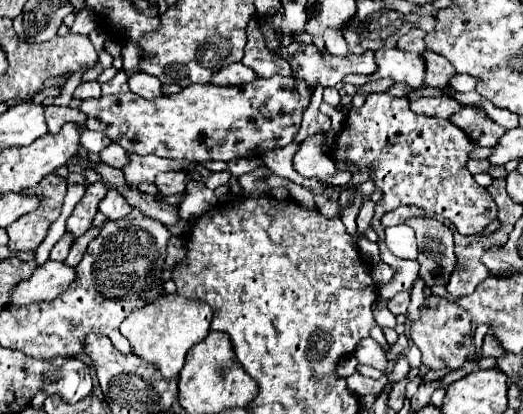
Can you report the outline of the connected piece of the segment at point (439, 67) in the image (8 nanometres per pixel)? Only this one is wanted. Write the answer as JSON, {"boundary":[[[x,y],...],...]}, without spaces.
{"boundary":[[[427,51],[423,57],[427,61],[425,85],[431,85],[431,87],[449,87],[449,81],[457,75],[453,65],[445,57],[441,57],[441,55],[433,53],[433,51]]]}

